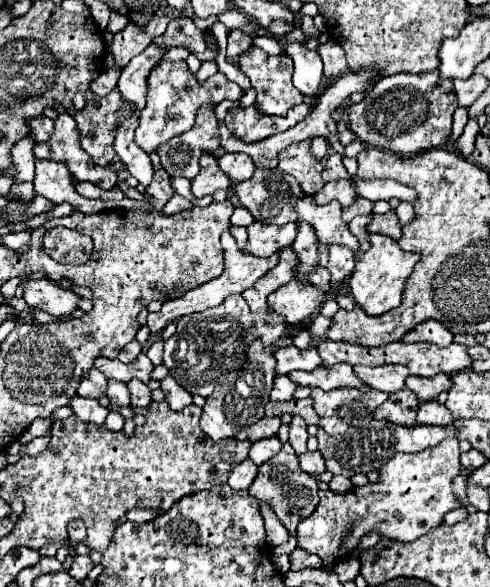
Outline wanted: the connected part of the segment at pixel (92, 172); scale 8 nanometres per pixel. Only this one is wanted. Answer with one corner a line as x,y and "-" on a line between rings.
59,114
55,120
55,132
49,142
35,144
35,158
51,158
65,162
75,176
75,180
87,180
105,190
117,184
117,174
95,164
93,160
85,160
85,150
79,146
79,130
69,114

